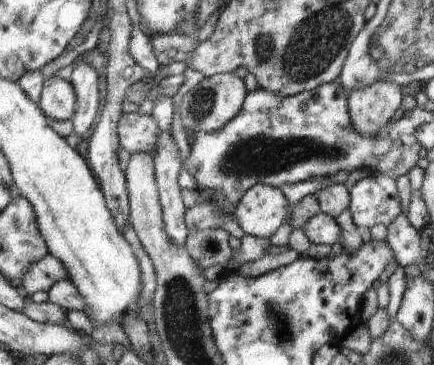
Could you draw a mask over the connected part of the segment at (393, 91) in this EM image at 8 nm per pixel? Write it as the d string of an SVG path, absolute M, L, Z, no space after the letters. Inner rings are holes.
M378 81L349 94L348 112L352 128L362 136L374 136L391 122L401 107L401 87Z

